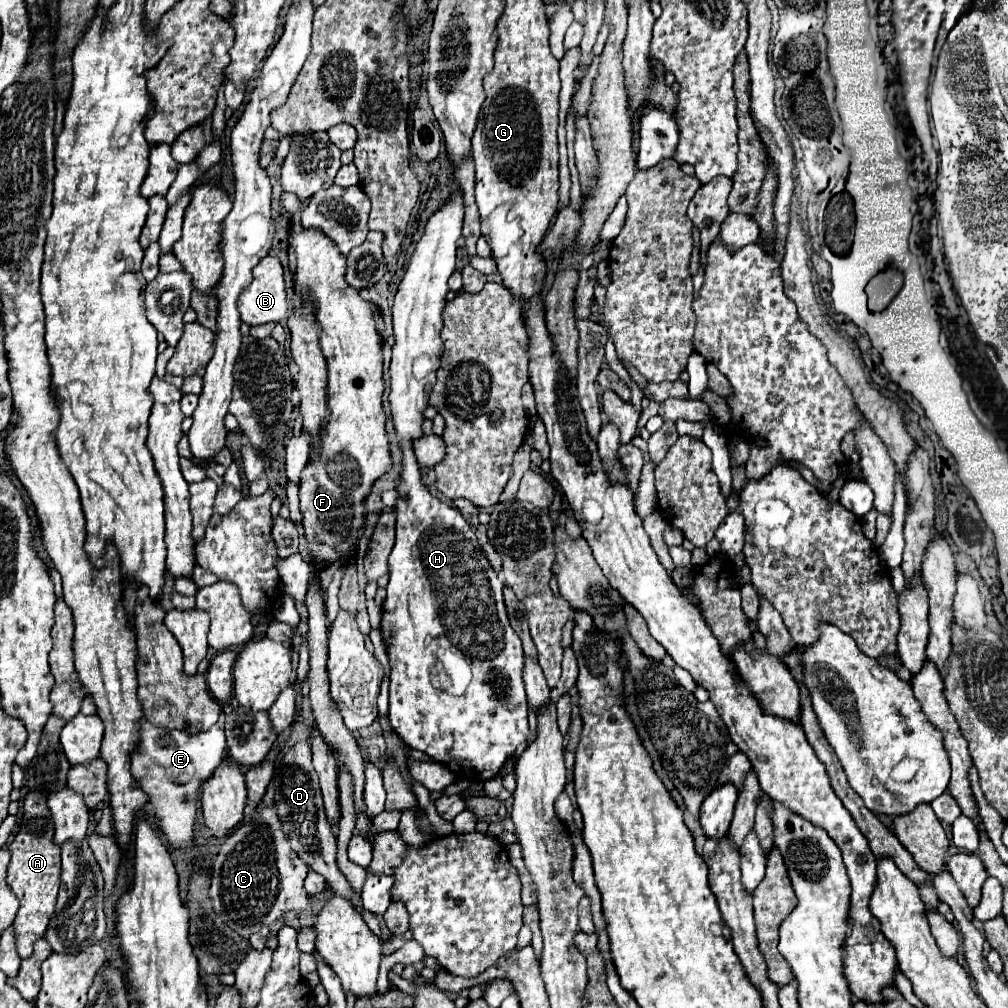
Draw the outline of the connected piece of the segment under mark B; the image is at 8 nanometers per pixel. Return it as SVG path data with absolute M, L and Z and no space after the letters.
M266 256L254 268L254 280L238 298L242 322L250 326L280 322L286 316L286 290L282 264L276 256Z

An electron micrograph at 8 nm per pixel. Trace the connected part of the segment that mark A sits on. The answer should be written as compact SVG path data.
M40 792L30 794L24 800L24 816L20 822L20 830L8 846L8 852L12 856L8 866L8 886L20 900L20 910L14 920L16 948L22 958L28 958L32 954L34 942L46 934L60 888L60 848L52 844L52 814L48 812L46 796L40 796Z

